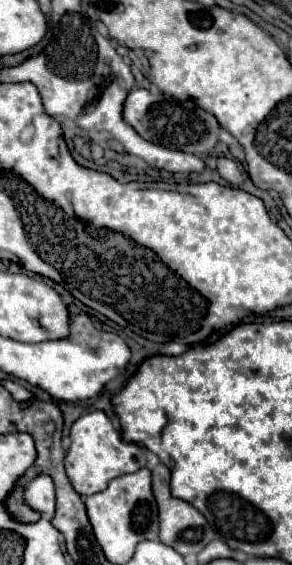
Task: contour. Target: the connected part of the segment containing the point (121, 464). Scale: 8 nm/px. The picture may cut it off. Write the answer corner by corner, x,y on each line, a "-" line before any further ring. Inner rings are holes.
89,412
81,416
71,426
71,446
65,456
65,470
71,480
71,486
81,496
91,496
107,488
107,484
123,474
137,472
145,466
145,452
137,444
129,444
121,440
119,430
111,424
111,420
101,412

